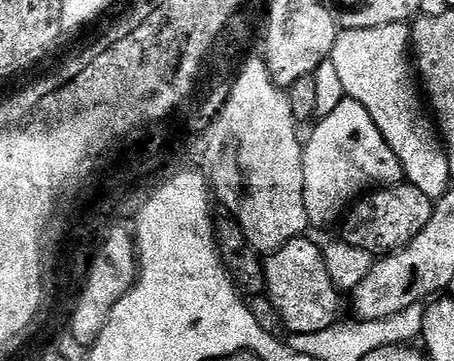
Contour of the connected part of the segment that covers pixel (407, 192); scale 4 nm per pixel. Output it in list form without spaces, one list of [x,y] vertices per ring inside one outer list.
[[[407,182],[385,186],[359,197],[347,209],[339,225],[341,228],[338,236],[339,239],[350,242],[350,246],[358,246],[373,254],[397,252],[411,240],[418,238],[418,234],[422,234],[426,222],[430,222],[433,207],[434,201],[422,194],[418,186]]]

